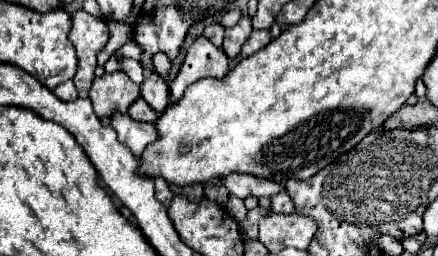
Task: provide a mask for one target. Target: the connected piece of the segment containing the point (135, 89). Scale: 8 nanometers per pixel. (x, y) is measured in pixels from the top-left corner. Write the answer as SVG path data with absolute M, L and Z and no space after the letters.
M112 72L94 78L90 100L98 118L108 118L112 112L126 112L140 98L140 84L134 84L126 72Z

